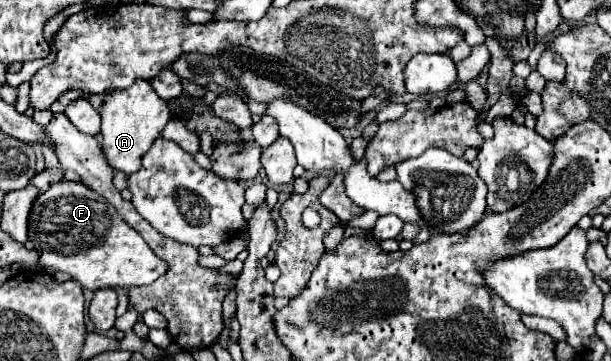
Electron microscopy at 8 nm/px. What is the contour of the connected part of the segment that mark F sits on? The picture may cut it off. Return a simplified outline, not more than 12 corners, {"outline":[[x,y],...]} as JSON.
{"outline":[[84,183],[32,205],[42,267],[90,291],[150,285],[168,269]]}

